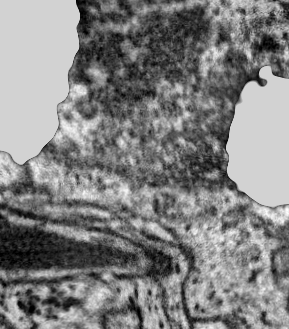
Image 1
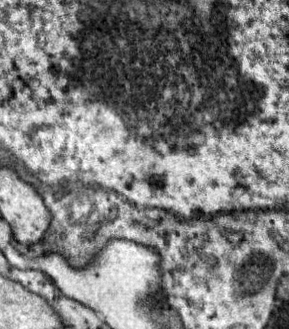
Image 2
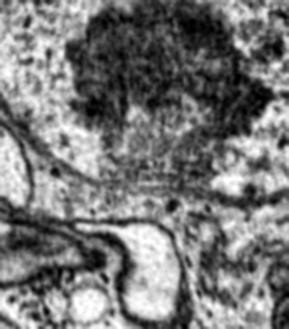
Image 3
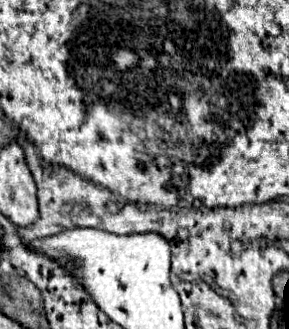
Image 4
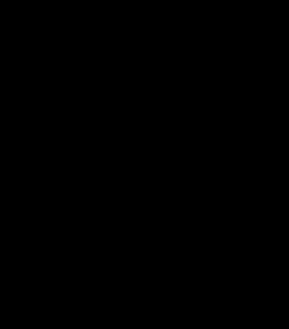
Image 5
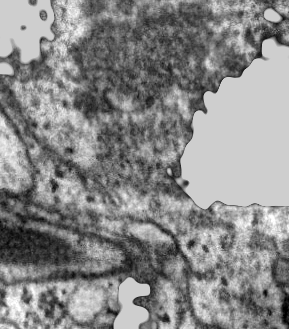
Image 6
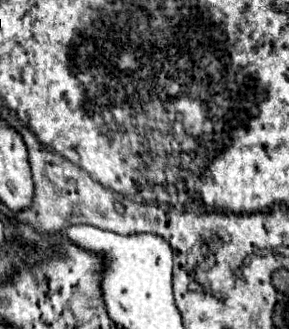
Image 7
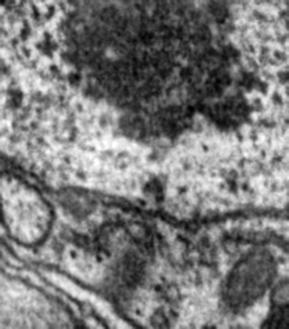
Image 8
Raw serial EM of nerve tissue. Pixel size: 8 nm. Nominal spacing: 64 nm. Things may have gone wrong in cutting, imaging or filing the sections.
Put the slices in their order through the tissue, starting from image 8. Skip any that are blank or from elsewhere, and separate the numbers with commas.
8, 2, 4, 7, 3, 6, 1

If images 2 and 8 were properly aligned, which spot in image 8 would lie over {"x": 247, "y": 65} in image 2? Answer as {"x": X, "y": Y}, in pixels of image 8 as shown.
{"x": 251, "y": 60}

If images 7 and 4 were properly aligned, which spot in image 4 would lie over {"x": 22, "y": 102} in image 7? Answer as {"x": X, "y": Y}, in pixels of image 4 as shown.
{"x": 27, "y": 104}

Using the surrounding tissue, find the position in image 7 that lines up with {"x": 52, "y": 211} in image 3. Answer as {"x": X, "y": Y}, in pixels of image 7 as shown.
{"x": 53, "y": 209}

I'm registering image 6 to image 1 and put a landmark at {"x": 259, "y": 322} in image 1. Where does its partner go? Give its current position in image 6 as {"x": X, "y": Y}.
{"x": 261, "y": 327}

